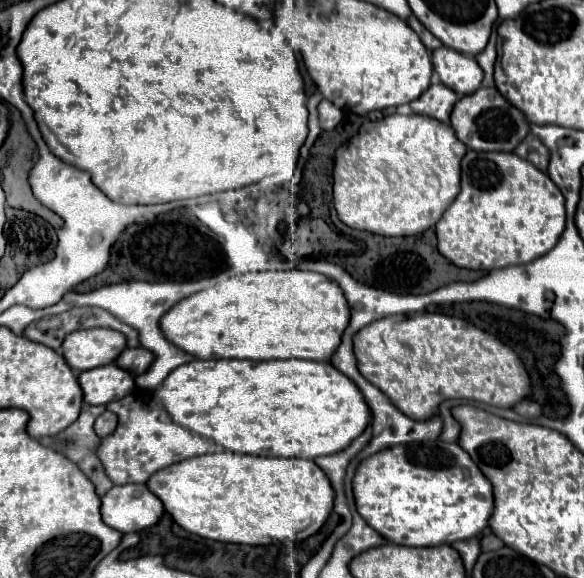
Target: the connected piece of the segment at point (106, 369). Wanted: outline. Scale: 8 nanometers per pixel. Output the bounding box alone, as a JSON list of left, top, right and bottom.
[78,363,136,405]

